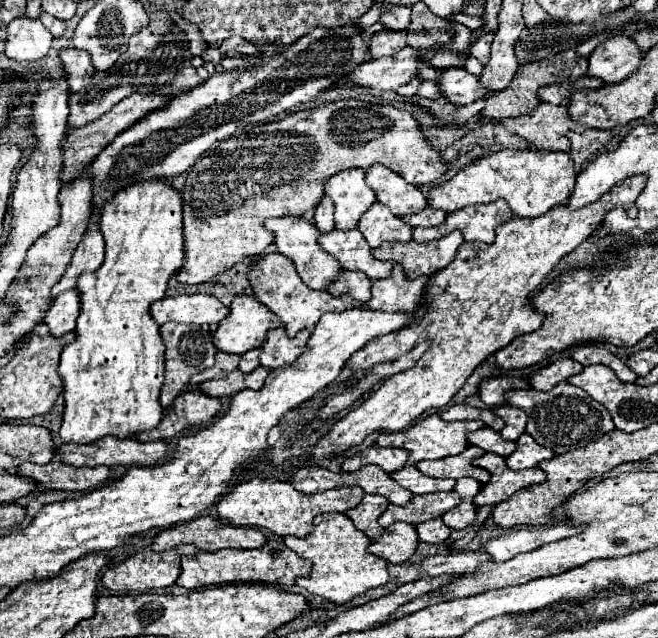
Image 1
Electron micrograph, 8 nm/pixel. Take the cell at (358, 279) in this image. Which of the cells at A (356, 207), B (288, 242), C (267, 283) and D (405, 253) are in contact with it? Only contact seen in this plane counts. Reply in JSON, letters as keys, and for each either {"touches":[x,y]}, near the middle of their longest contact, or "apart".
{"A":"apart","B":{"touches":[334,278]},"C":{"touches":[342,295]},"D":"apart"}

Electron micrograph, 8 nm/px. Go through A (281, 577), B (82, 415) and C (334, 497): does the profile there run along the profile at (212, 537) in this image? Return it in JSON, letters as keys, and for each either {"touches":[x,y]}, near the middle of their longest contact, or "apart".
{"A":{"touches":[233,548]},"B":"apart","C":{"touches":[237,524]}}

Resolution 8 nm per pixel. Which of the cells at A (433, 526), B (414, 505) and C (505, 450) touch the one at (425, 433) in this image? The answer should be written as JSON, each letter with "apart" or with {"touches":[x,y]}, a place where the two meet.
{"A":"apart","B":"apart","C":{"touches":[470,431]}}

